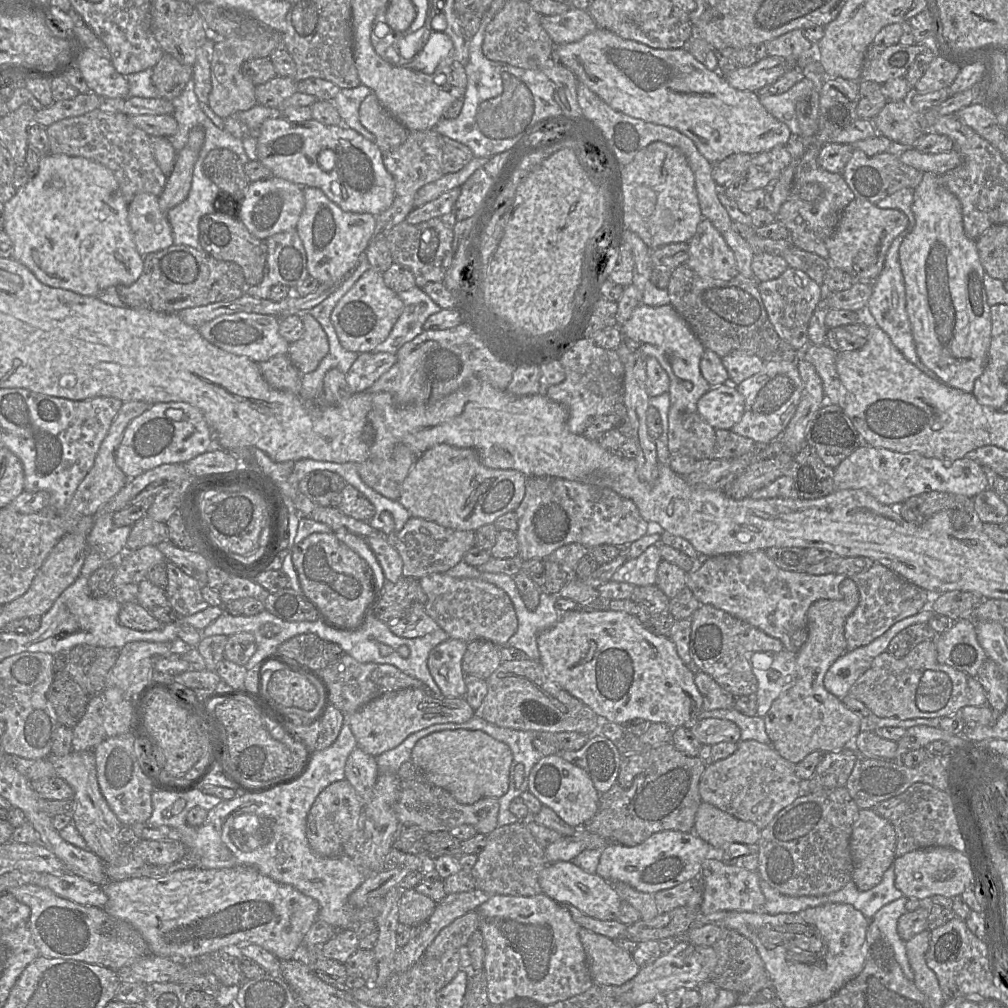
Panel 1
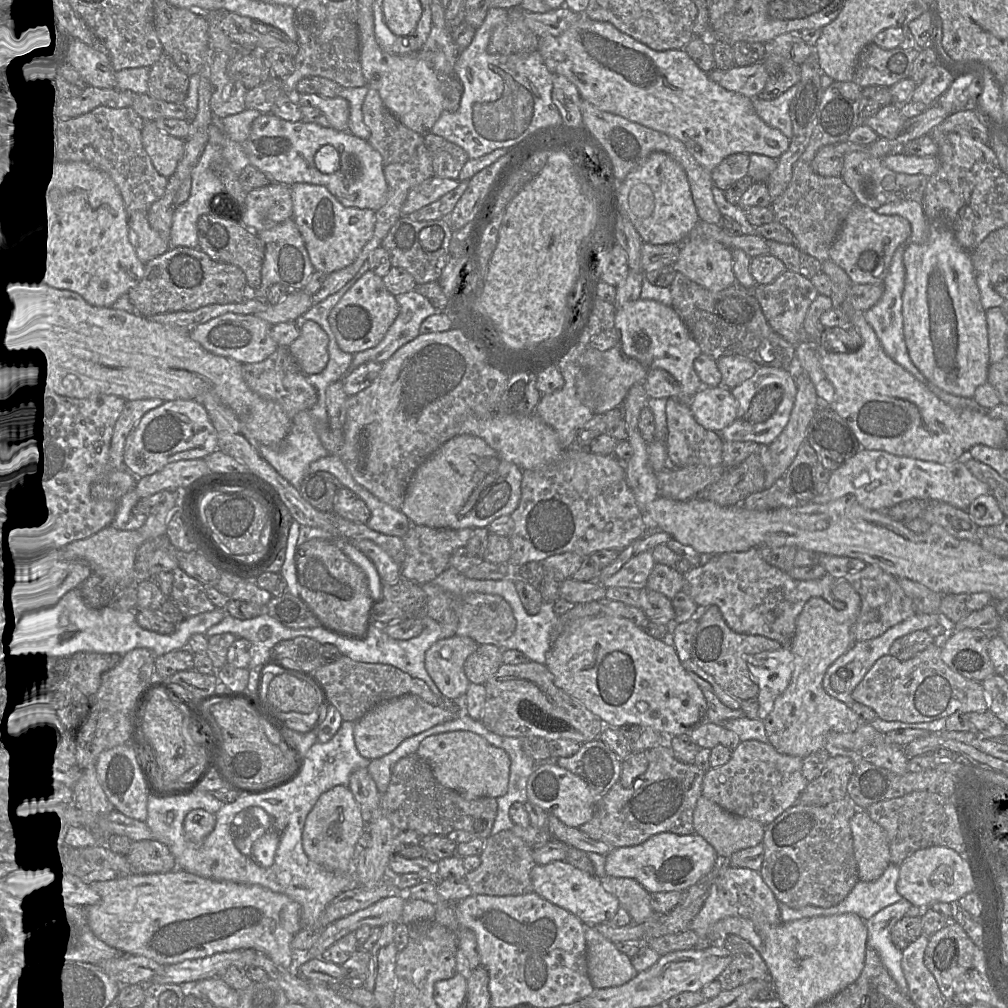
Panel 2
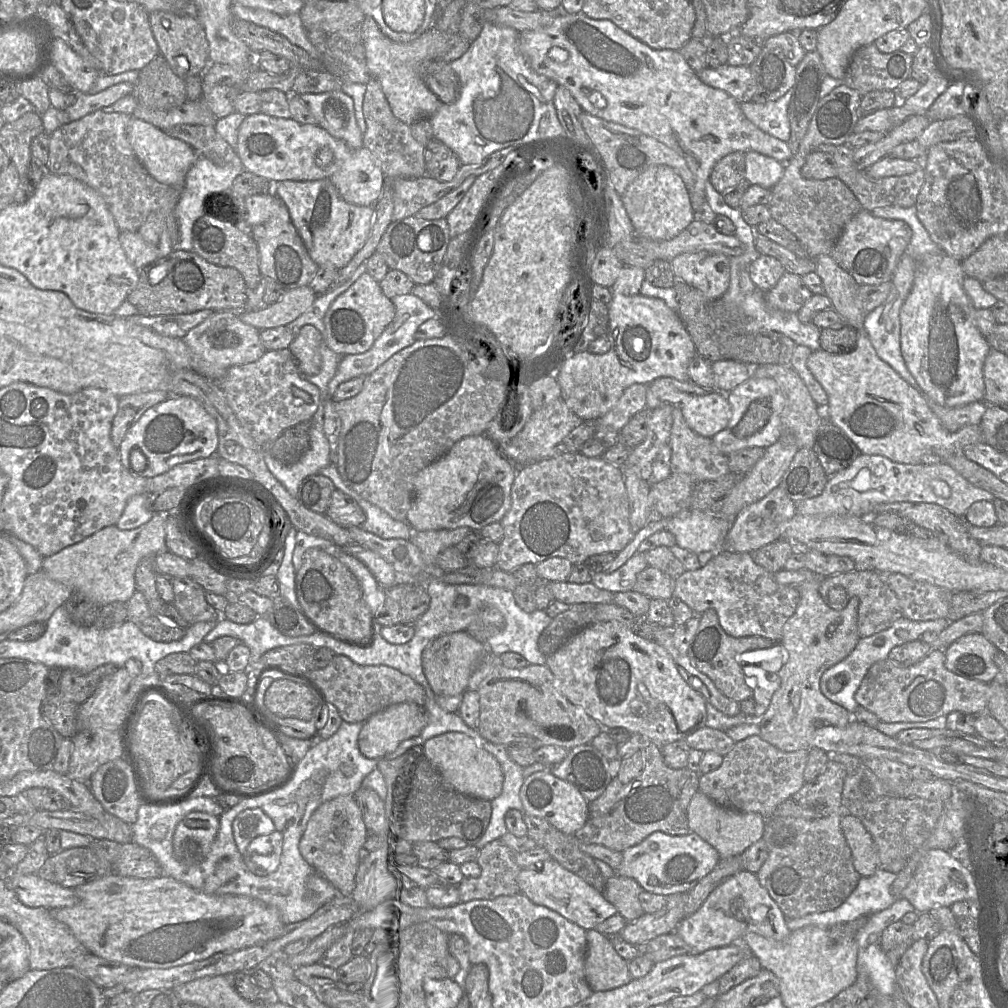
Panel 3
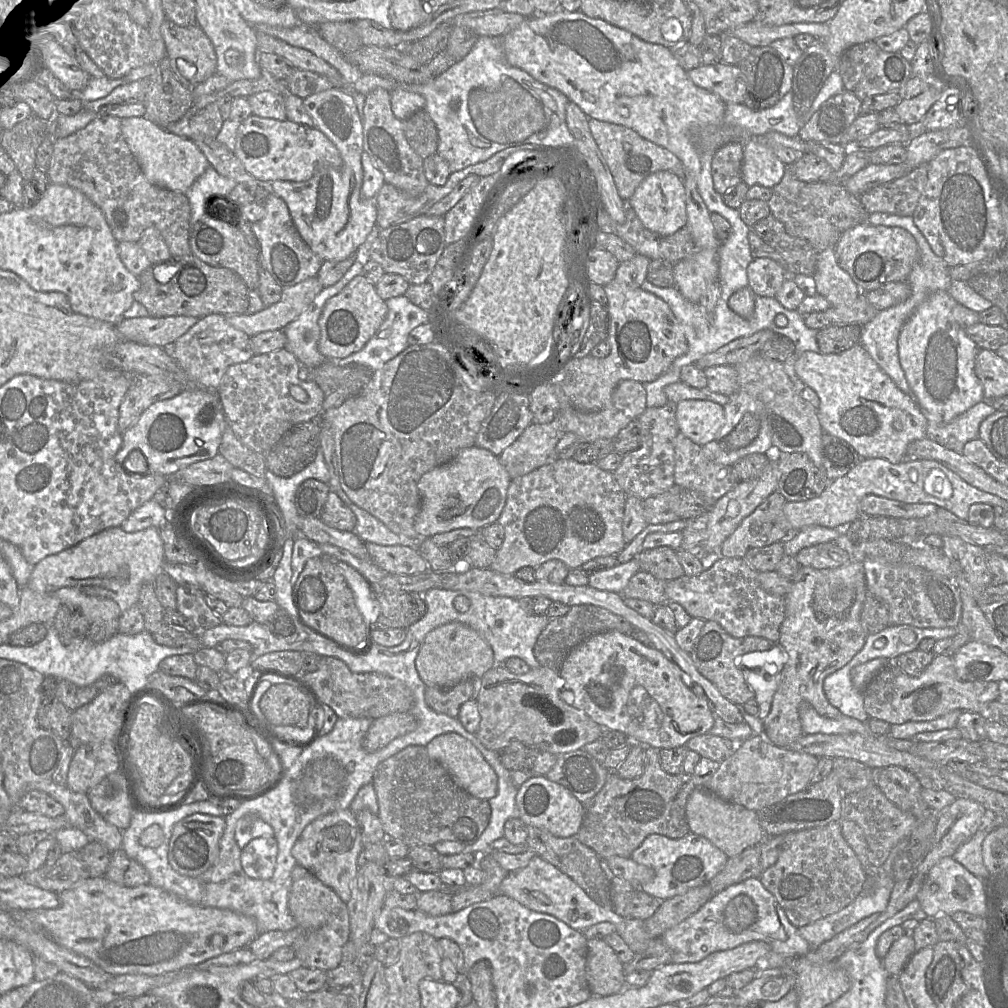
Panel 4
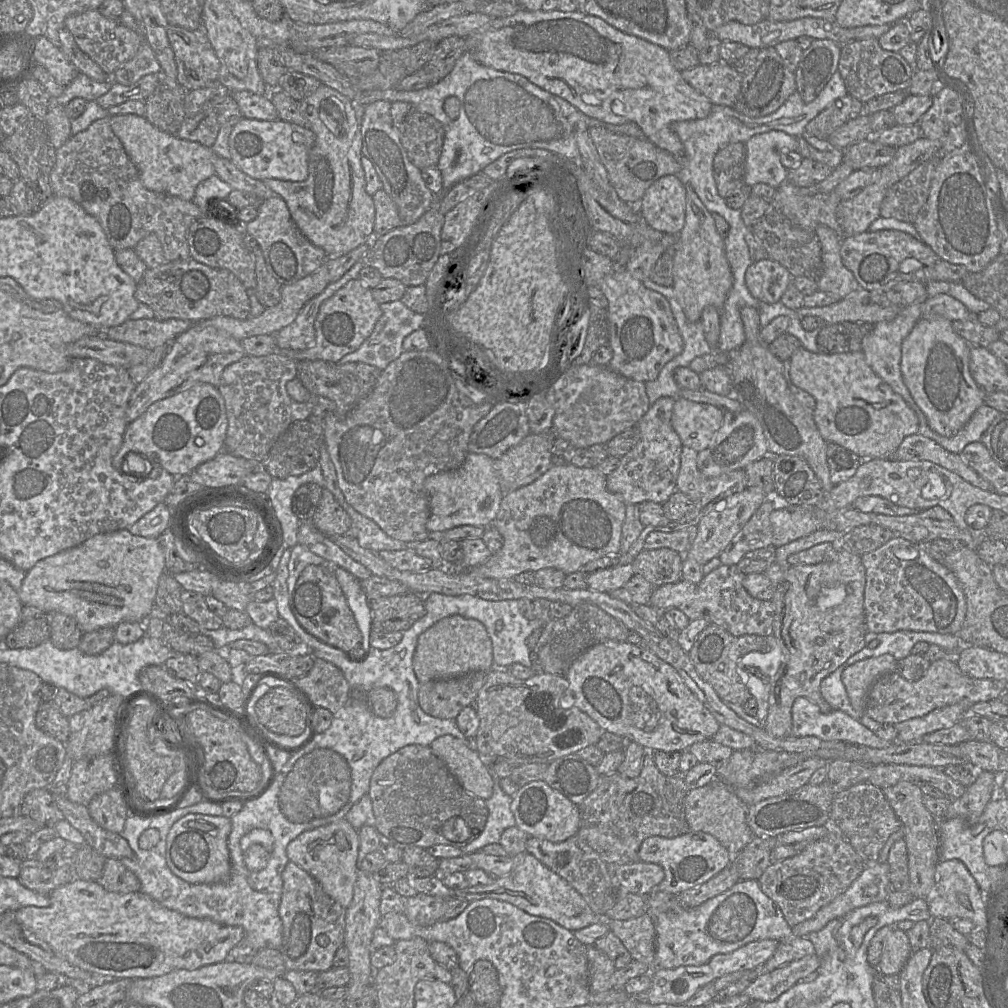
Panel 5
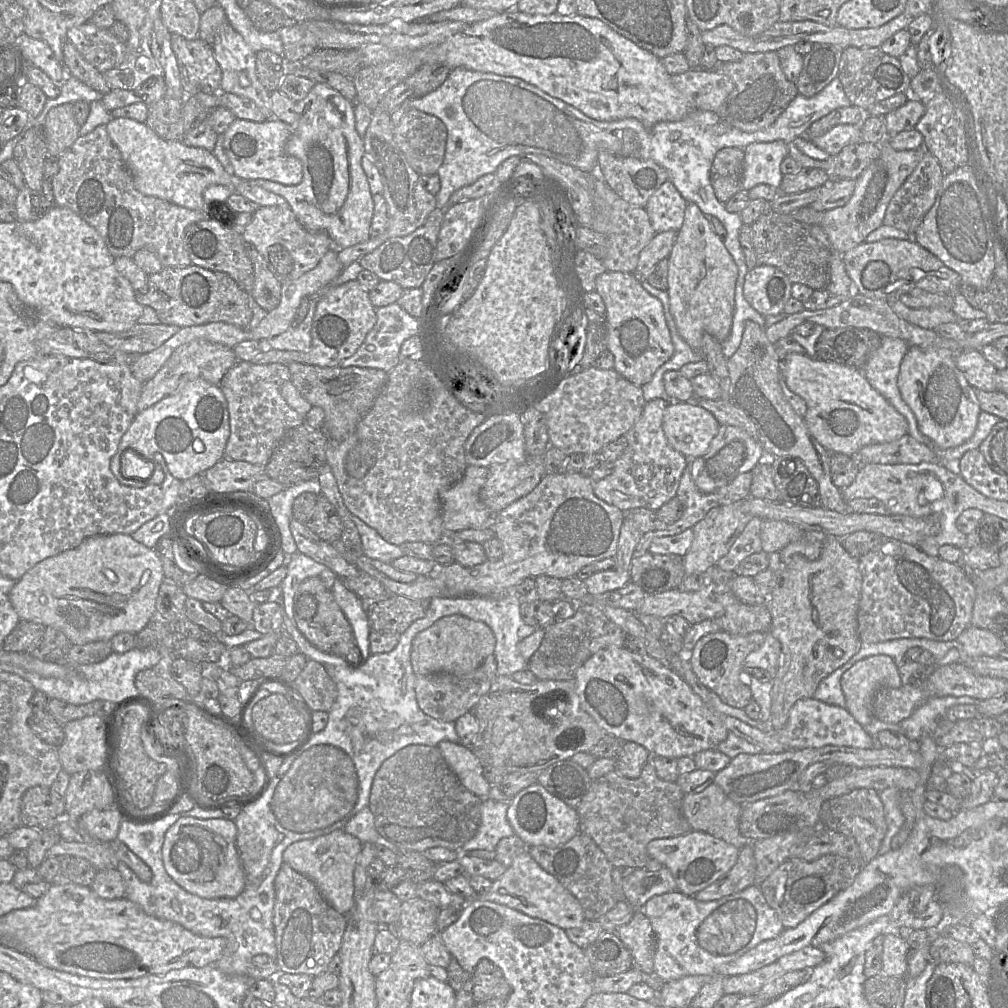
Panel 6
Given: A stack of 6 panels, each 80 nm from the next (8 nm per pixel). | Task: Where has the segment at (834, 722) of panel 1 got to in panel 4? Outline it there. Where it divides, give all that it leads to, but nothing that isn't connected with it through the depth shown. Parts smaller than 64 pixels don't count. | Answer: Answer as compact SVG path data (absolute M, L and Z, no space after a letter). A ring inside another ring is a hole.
M852 559L847 565L834 569L800 567L790 582L790 589L784 596L785 616L778 641L787 653L787 660L778 677L770 713L763 720L765 738L780 748L787 748L804 735L799 718L799 705L803 701L809 702L823 717L839 719L843 715L825 696L823 681L844 667L863 648L868 636L861 624L861 611L867 595L863 561Z

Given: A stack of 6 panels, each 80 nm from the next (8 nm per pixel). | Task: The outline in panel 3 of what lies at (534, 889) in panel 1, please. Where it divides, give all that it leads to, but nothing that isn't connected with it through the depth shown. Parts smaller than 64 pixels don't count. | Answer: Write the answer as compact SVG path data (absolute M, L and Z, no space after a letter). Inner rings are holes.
M500 839L485 845L477 858L481 875L465 878L460 885L460 902L492 900L499 896L520 893L517 876L521 871L515 861L516 851L507 847Z

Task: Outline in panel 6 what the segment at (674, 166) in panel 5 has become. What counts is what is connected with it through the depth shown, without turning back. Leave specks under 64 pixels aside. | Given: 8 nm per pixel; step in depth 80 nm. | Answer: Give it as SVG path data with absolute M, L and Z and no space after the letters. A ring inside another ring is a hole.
M606 151L598 155L597 175L623 200L641 208L669 179L668 171L652 160L620 157Z

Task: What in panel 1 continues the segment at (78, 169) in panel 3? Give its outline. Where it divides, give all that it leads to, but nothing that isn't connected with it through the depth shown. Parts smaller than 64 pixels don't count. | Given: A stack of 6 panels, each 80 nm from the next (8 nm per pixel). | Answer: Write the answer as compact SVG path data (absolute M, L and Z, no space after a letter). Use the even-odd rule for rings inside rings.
M94 109L84 115L59 120L47 128L50 153L84 157L109 168L129 205L140 193L160 196L167 182L167 176L159 168L150 143L150 136L134 126L122 112L107 113Z

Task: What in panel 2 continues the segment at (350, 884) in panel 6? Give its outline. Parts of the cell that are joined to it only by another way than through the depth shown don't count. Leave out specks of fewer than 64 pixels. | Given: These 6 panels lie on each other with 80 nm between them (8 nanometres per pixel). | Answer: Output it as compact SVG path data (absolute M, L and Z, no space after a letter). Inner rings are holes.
M337 785L324 792L308 814L302 832L303 849L312 861L334 871L349 873L354 863L355 845L366 829L351 790L348 786Z

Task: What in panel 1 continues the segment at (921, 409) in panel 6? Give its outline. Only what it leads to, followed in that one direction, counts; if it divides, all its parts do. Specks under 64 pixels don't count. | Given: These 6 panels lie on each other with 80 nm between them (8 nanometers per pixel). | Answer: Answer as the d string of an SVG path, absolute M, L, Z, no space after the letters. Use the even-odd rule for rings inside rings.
M924 172L920 184L913 190L912 212L915 217L915 226L905 236L899 248L899 261L905 283L906 311L911 324L916 352L924 366L930 369L936 375L936 378L947 386L966 393L972 393L975 381L983 373L988 360L991 340L991 306L987 302L987 294L983 282L985 270L979 259L976 241L969 239L964 232L961 203L952 192L939 183L938 176L930 172Z

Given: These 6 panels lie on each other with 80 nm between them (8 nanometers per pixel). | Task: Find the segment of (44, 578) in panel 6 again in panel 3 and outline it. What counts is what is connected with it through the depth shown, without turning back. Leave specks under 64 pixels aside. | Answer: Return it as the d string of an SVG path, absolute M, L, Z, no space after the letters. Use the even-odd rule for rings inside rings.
M154 512L147 523L132 530L120 530L115 525L104 527L83 541L45 557L41 570L52 580L71 588L74 594L98 606L127 603L136 590L138 563L144 557L156 556L167 550L165 521L168 514Z

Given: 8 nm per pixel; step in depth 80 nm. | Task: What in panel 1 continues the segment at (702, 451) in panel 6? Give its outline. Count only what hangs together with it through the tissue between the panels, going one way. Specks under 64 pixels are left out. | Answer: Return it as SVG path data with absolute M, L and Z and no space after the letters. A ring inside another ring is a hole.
M729 382L711 387L697 402L697 413L716 430L731 429L745 411L744 397Z

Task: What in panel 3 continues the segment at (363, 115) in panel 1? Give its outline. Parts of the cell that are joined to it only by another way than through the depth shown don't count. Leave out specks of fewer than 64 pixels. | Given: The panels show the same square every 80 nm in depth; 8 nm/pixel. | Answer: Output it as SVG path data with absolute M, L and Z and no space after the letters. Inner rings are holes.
M373 78L366 84L363 115L366 122L363 145L374 154L383 174L388 179L418 178L426 174L425 146L412 136L410 125L405 124L394 116L381 84Z

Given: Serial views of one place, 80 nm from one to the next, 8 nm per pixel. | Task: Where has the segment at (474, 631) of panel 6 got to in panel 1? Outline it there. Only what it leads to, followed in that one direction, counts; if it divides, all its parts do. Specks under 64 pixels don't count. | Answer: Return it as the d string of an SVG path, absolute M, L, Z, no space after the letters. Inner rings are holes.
M448 639L429 653L429 672L446 698L465 698L466 684L462 659L466 649L465 641Z

